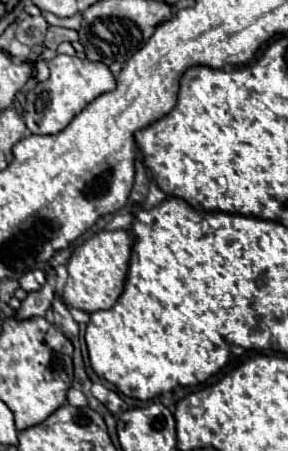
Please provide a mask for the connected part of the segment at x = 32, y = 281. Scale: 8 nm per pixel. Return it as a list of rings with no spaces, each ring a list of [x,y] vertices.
[[[39,269],[38,279],[37,270],[33,271],[33,273],[29,271],[29,273],[25,273],[25,275],[19,279],[19,283],[21,283],[21,287],[23,287],[27,293],[31,293],[31,291],[37,291],[37,289],[41,289],[41,287],[46,283],[46,275],[42,270]]]

